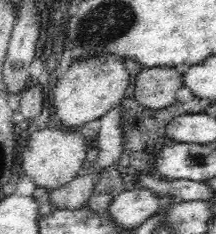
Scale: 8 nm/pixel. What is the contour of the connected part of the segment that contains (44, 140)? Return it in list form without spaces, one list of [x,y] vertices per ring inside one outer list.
[[[74,128],[35,129],[27,138],[25,153],[22,156],[19,165],[26,176],[31,177],[37,187],[51,191],[78,176],[87,157],[87,143],[85,136]]]

